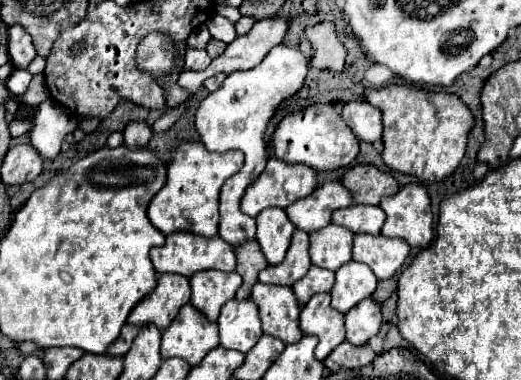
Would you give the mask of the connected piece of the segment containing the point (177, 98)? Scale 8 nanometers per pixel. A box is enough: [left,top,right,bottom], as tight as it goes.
[163,75,189,107]

